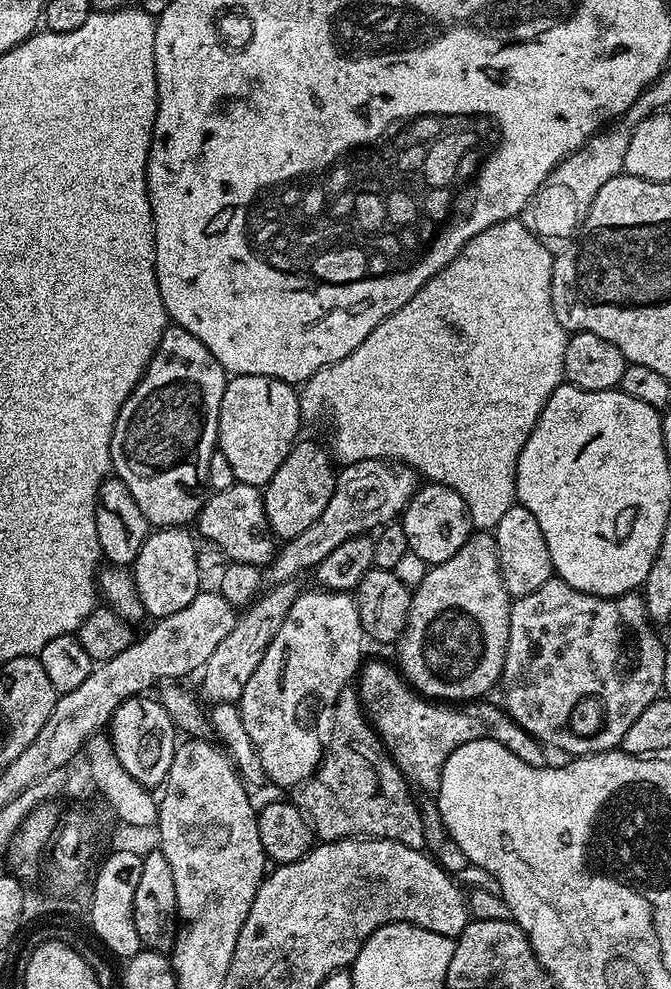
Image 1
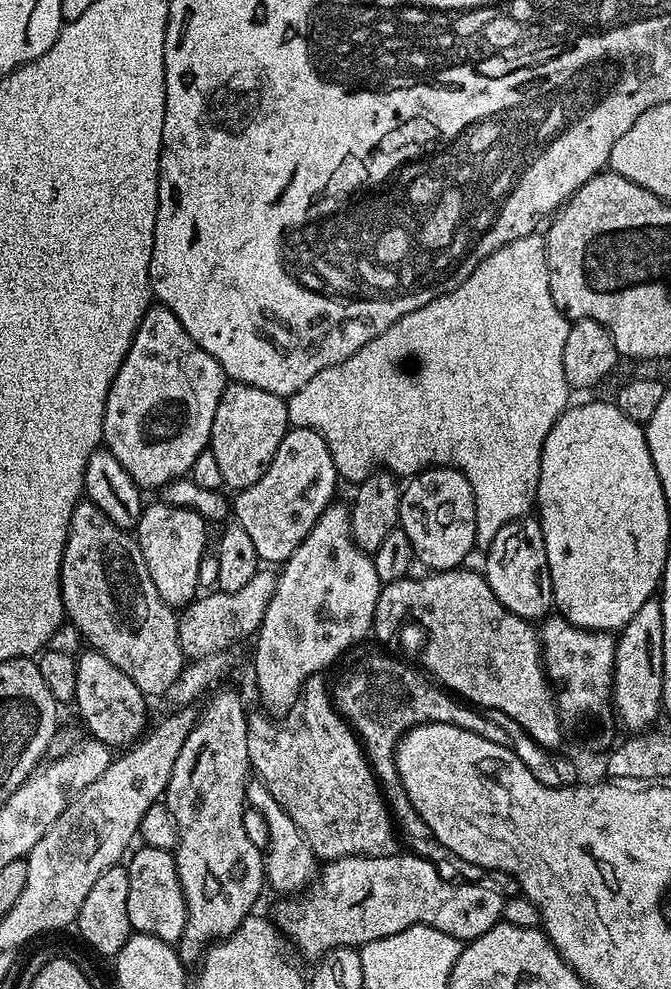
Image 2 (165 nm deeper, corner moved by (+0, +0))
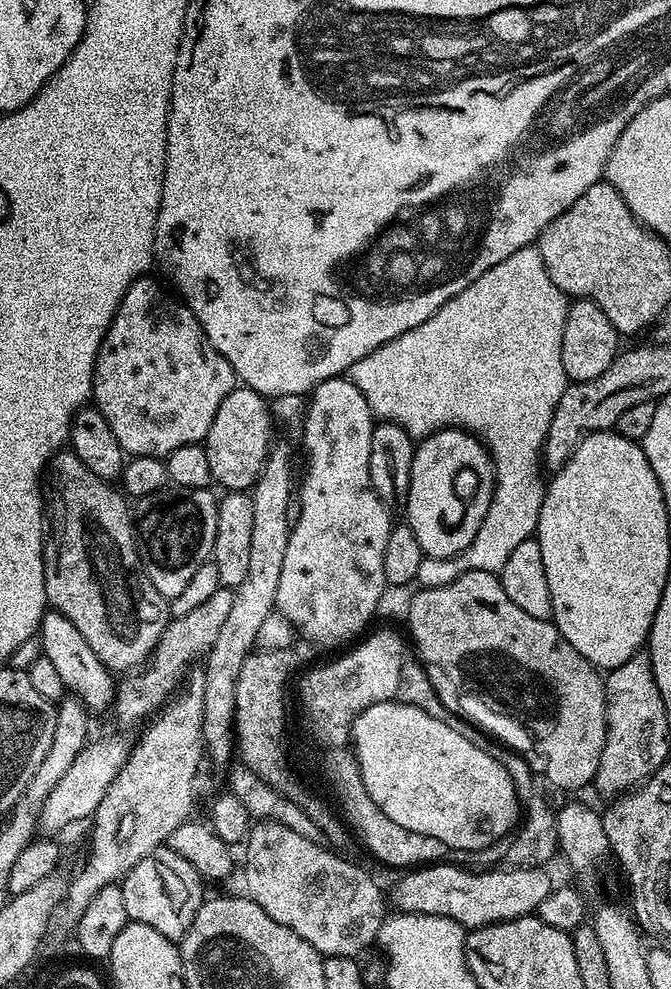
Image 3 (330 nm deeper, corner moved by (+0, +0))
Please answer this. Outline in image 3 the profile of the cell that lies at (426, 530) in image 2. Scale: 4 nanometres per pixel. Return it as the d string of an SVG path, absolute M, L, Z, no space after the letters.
M440 428L423 437L415 445L412 454L408 495L408 517L406 523L414 530L414 538L427 556L458 556L467 553L476 543L476 535L488 513L492 491L496 485L496 472L492 468L492 457L477 436L463 428Z

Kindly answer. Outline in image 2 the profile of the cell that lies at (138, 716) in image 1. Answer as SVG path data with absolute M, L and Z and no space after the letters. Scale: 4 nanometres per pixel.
M81 651L76 656L76 665L78 666L78 690L74 708L80 711L80 716L88 727L87 735L113 750L135 744L145 735L149 727L149 701L144 693L138 690L138 686L134 686L134 682L130 682L130 678L126 678L126 674L122 674L122 670L118 670L118 666L114 666L114 662L110 662L110 658L106 658L100 652Z

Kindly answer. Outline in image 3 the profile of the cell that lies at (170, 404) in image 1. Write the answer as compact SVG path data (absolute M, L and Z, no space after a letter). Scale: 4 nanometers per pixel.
M145 274L128 287L106 330L106 338L102 338L102 346L98 350L94 362L91 403L102 414L102 418L106 418L106 422L110 422L110 430L114 430L114 438L118 438L118 442L124 447L124 451L129 457L167 458L174 450L178 450L178 446L190 446L203 441L210 430L210 422L214 422L214 414L218 414L218 406L222 406L222 398L226 398L226 394L230 394L233 388L237 387L238 381L230 362L226 362L226 358L222 358L222 354L218 354L218 350L214 350L214 346L210 346L198 318L194 318L194 314L188 309L188 305L184 303L183 299L177 298L171 291L168 293L158 281L151 280L150 277L151 275Z

